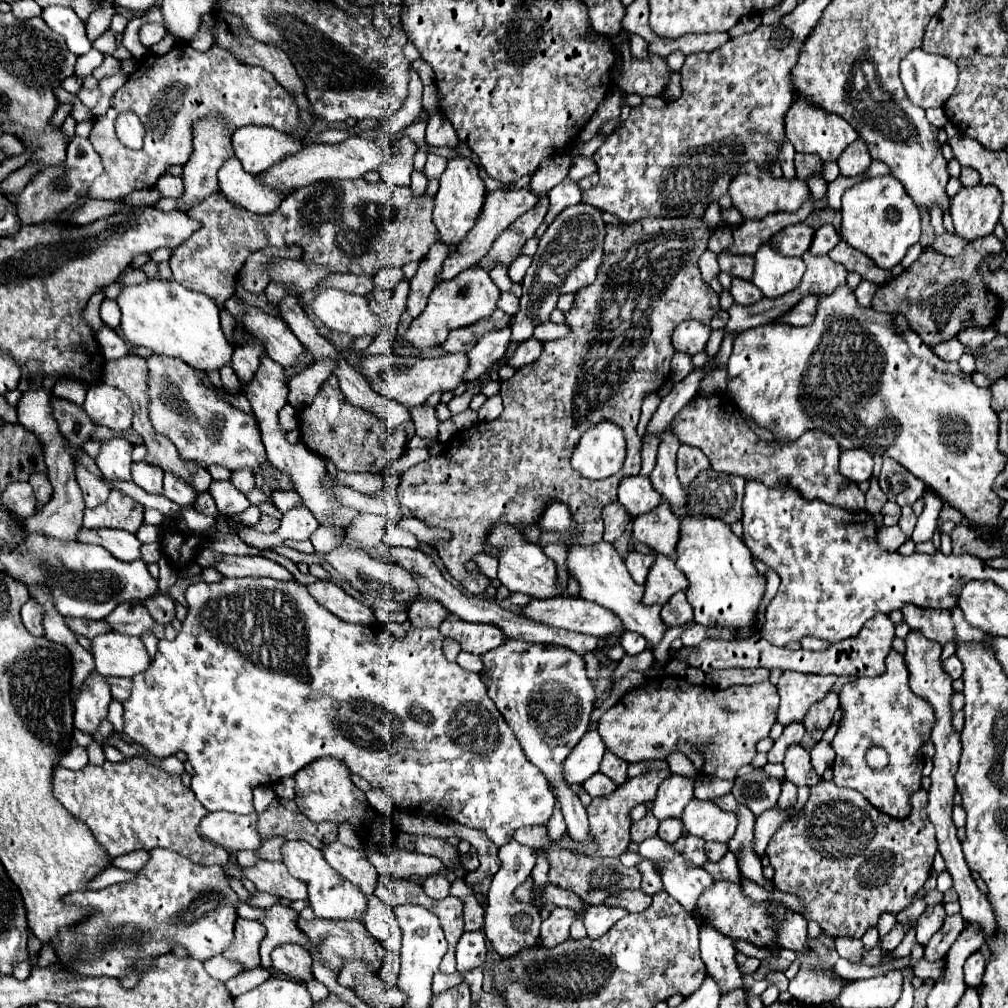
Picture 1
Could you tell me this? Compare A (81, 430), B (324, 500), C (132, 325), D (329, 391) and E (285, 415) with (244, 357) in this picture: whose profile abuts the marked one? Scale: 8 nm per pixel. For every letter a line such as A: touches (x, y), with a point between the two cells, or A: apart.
A: apart
B: touches (256, 370)
C: touches (231, 355)
D: apart
E: apart

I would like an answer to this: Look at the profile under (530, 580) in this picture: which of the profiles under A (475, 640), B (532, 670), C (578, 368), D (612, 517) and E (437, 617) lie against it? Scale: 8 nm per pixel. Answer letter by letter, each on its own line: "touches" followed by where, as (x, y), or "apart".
A: apart
B: apart
C: touches (505, 524)
D: apart
E: apart

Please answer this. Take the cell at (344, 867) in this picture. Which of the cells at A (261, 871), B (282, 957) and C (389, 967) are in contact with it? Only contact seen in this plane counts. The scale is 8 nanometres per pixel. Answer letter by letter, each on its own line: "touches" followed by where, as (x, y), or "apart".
A: apart
B: apart
C: apart

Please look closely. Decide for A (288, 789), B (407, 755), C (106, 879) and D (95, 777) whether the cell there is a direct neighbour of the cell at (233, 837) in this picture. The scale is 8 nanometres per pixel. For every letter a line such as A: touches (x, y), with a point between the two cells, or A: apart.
A: apart
B: touches (231, 812)
C: apart
D: touches (209, 839)

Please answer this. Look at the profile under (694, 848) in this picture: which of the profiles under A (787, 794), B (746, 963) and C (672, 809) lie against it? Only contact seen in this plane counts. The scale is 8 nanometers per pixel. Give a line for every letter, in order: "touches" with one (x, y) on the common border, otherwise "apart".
A: apart
B: apart
C: apart

